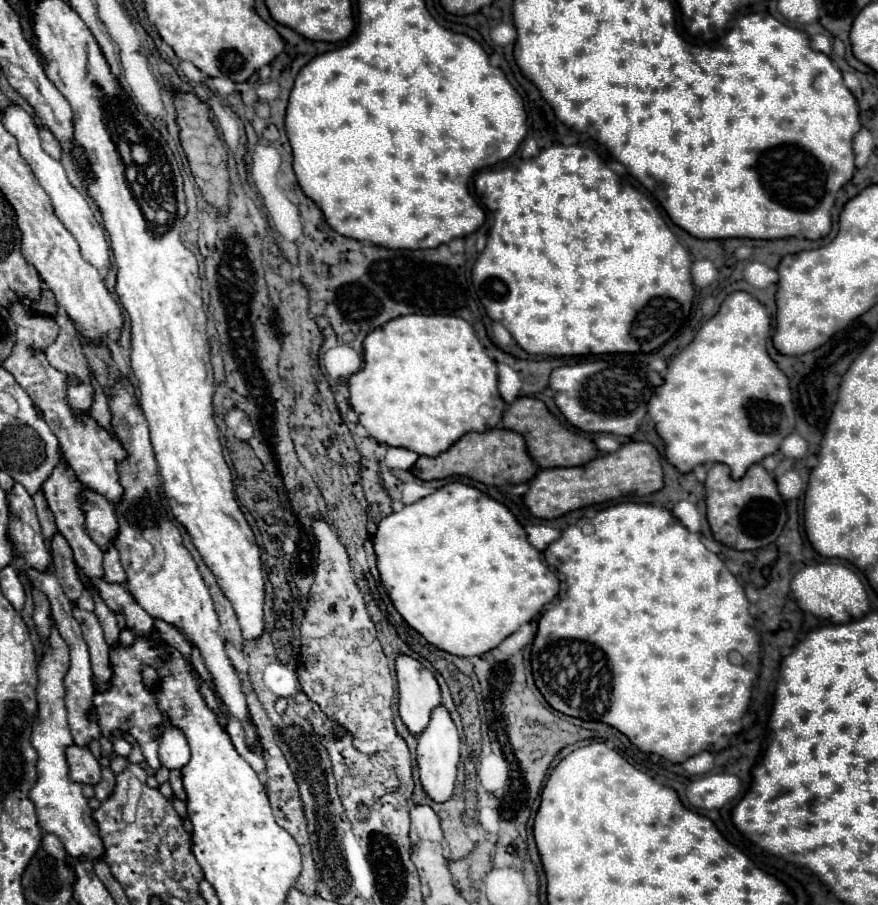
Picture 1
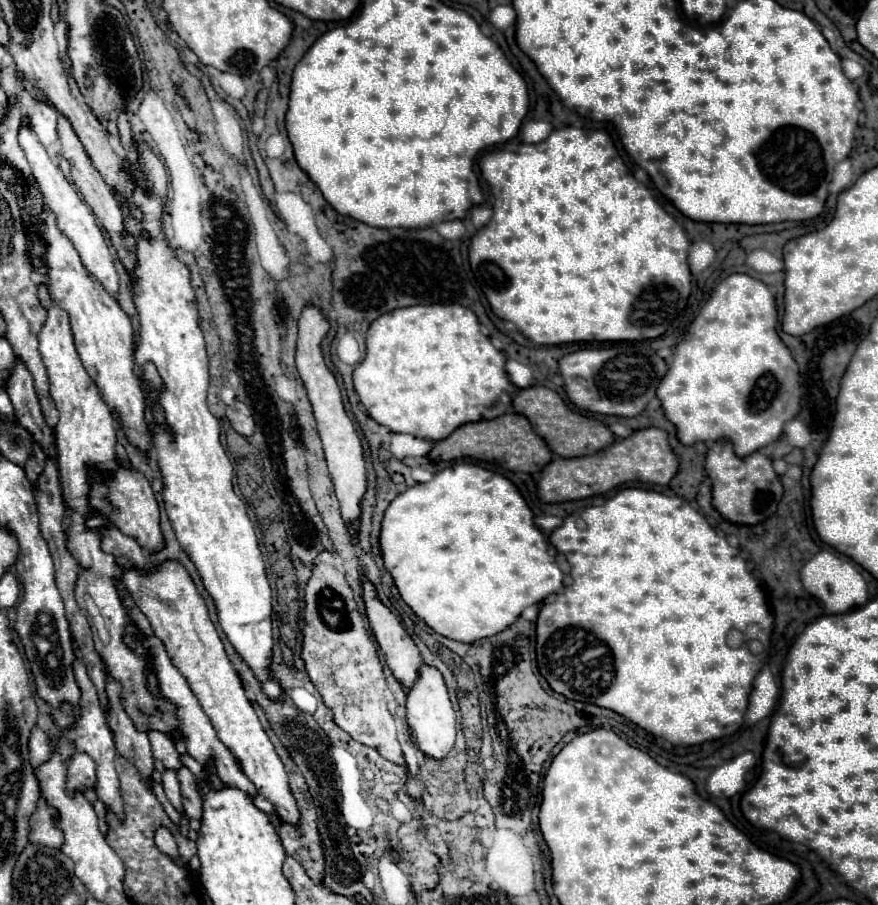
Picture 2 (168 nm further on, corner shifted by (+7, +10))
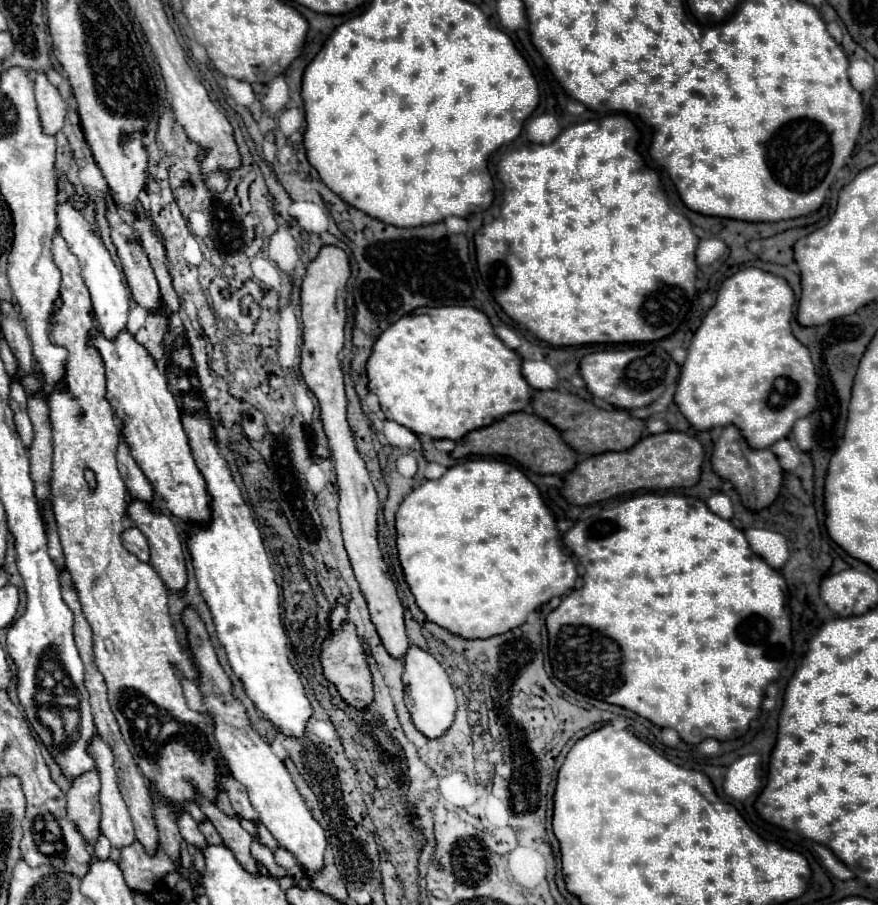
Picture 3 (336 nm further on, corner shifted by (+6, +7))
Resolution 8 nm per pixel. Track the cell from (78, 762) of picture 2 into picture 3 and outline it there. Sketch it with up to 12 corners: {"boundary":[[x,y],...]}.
{"boundary":[[83,773],[67,793],[67,817],[91,843],[99,835],[99,775]]}

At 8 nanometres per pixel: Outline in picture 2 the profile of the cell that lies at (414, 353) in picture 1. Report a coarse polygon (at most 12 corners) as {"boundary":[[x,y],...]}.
{"boundary":[[460,304],[372,322],[354,388],[390,432],[512,412],[506,356]]}

